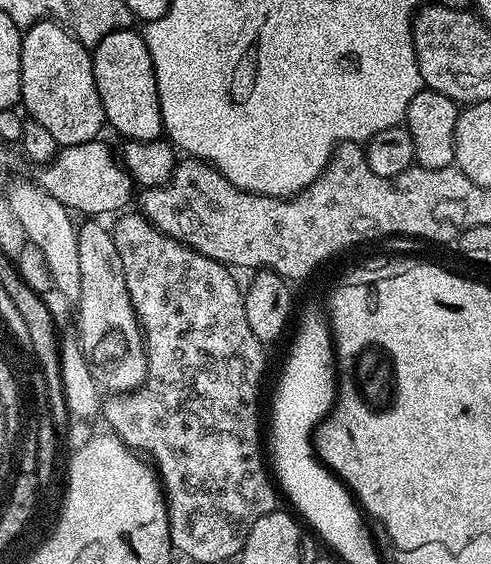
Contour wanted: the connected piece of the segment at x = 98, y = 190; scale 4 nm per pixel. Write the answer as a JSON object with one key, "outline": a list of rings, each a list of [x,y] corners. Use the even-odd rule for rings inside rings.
{"outline":[[[97,138],[90,142],[61,147],[57,151],[56,157],[39,169],[38,183],[40,187],[46,189],[54,198],[58,198],[58,202],[62,202],[64,208],[73,213],[81,212],[81,217],[84,218],[105,218],[104,216],[110,215],[111,212],[119,213],[124,210],[119,210],[119,208],[127,206],[128,199],[131,198],[132,191],[134,191],[132,178],[118,159],[117,153],[115,156],[102,141],[103,139]]]}

